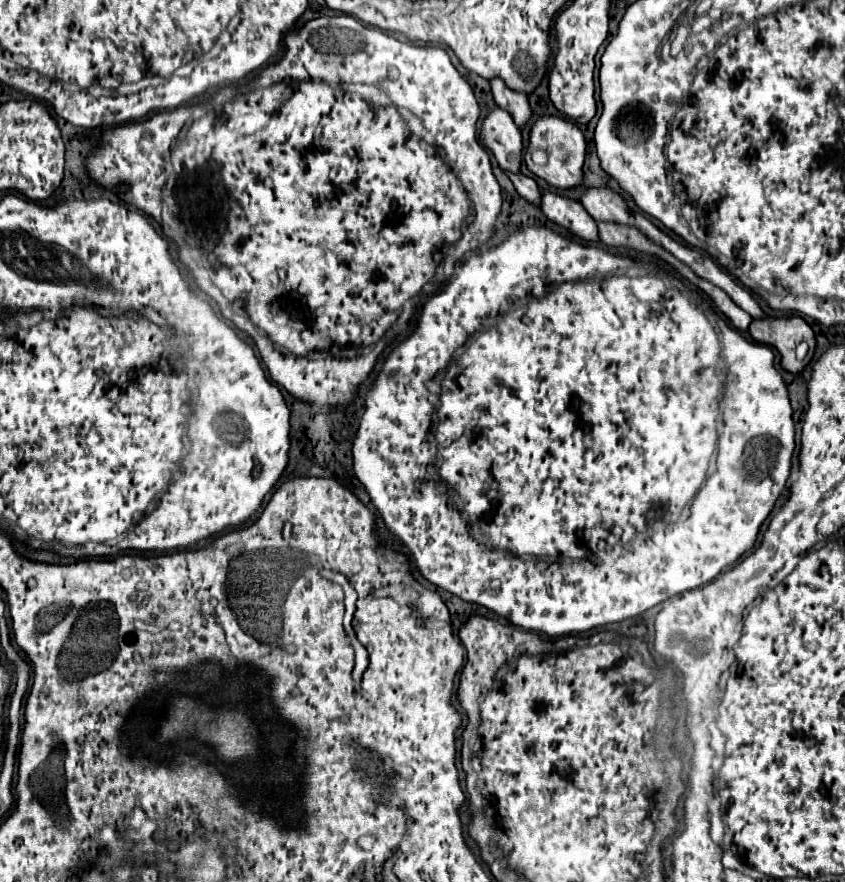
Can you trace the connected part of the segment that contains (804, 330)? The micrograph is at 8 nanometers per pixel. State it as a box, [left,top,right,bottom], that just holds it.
[749,316,815,374]

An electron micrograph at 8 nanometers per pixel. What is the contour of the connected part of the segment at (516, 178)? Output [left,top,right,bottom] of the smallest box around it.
[507,174,541,206]

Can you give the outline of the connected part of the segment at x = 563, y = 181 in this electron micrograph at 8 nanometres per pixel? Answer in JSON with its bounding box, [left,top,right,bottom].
[525,116,587,190]

